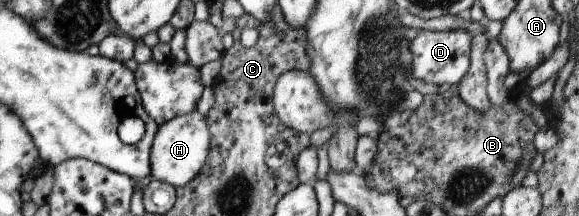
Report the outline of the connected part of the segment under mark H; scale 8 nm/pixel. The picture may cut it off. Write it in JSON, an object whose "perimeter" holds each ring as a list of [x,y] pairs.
{"perimeter":[[[197,109],[158,125],[150,150],[151,176],[155,180],[169,183],[176,189],[185,186],[201,172],[209,156],[210,138],[207,117]]]}

